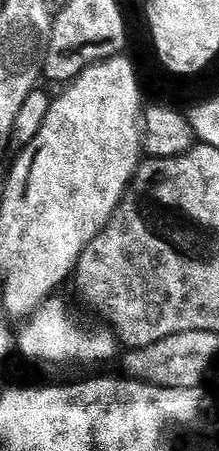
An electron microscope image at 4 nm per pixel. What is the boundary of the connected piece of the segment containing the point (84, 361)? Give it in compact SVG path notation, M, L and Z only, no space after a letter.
M53 295L23 322L24 330L18 333L18 353L28 361L41 361L44 365L96 365L99 361L108 361L116 353L118 338L111 328L87 329L72 318L66 302L60 295Z

